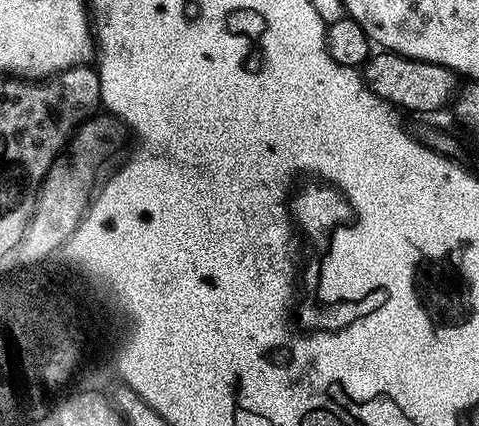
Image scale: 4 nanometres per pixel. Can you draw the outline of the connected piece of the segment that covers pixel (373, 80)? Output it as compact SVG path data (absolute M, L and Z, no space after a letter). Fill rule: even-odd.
M378 51L378 54L375 52L370 55L360 72L362 80L376 96L399 110L411 109L414 113L434 113L446 104L449 106L455 100L454 88L459 81L453 69L389 51Z

